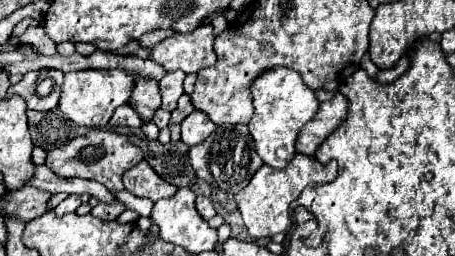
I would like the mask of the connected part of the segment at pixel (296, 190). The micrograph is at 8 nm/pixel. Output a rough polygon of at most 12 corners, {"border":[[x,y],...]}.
{"border":[[295,154],[263,164],[237,196],[249,236],[287,232],[307,186],[329,184],[337,164]]}

